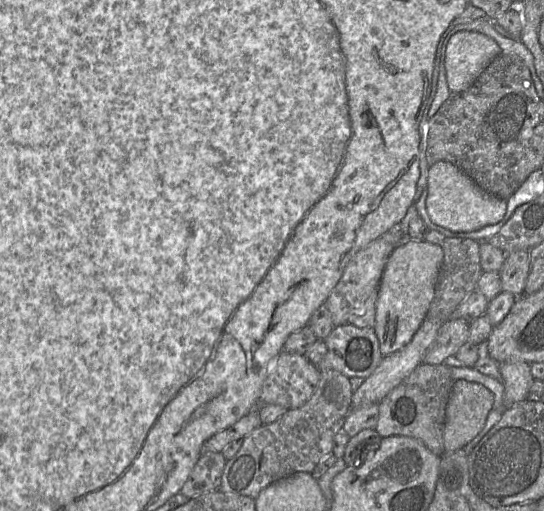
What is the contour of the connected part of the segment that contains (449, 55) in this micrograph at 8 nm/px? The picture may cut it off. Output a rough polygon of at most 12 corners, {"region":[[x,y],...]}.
{"region":[[474,32],[447,34],[450,95],[467,90],[501,54]]}

